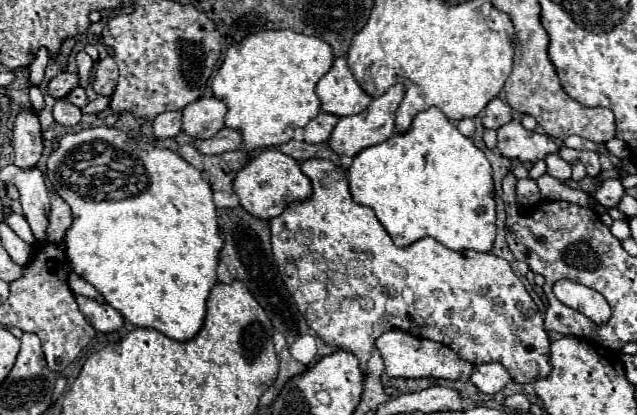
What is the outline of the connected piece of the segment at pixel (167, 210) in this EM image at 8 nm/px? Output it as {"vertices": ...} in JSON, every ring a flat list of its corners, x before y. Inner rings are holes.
{"vertices":[[96,127,96,129,82,129,78,133,66,133,60,139,58,149,52,151,52,155,46,161,46,177,50,179,54,191,58,191,58,195,72,207,72,213,74,213,74,221,66,231,66,255,70,259,72,271,84,277,90,285,94,285,104,295,106,303,110,303,116,311,120,311,124,319,130,321,132,325,156,329,176,341,190,341,202,329,204,315,206,315,206,299,210,289,218,283,216,267,218,267,220,249,224,247,224,239,218,231,216,205,212,203,212,189,208,181,202,179,202,173,170,149,158,149,148,143,126,139,126,133,114,127]]}

